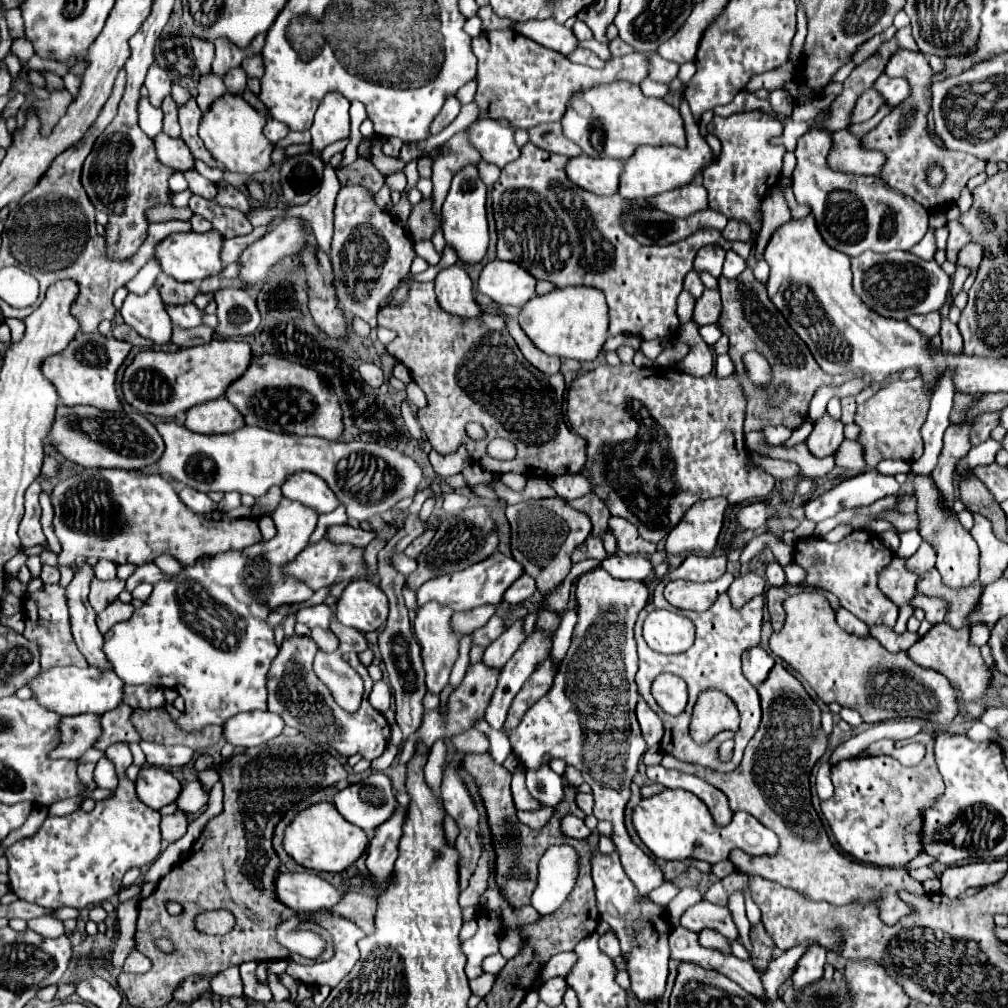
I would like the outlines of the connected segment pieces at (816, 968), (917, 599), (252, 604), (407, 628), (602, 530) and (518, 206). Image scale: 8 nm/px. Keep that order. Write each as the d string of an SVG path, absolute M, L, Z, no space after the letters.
M810 946L810 950L806 950L806 954L802 956L802 962L798 962L798 970L794 970L792 974L794 990L800 992L818 982L824 976L824 962L826 950L822 946Z
M918 592L914 596L914 608L924 608L928 622L932 622L932 624L942 622L944 616L946 616L946 604L942 600L926 598L926 596L920 596Z
M282 498L272 520L278 534L272 540L262 540L250 550L218 554L214 558L202 558L198 566L182 568L176 576L166 576L156 564L138 566L126 580L126 590L134 590L140 582L150 582L154 592L140 610L134 612L130 622L120 622L104 634L104 654L112 662L114 672L126 684L154 684L162 688L174 688L186 700L186 712L180 718L182 732L198 732L206 726L224 726L224 722L240 712L266 710L266 674L278 648L274 644L274 628L266 622L270 608L286 602L306 602L314 590L294 582L294 578L282 578L280 568L296 558L316 528L318 514L300 502Z
M408 514L408 518L404 520L404 526L398 530L398 534L380 550L378 554L378 586L382 588L382 592L388 596L390 600L390 614L388 614L388 622L384 626L384 630L378 636L378 646L380 646L380 654L382 654L382 662L386 666L388 672L388 680L390 686L394 688L394 702L396 702L396 722L402 728L404 736L414 734L420 724L422 724L422 716L424 716L424 706L422 706L422 698L426 694L426 682L424 682L424 666L422 666L422 658L420 658L420 646L414 638L412 626L410 626L410 614L408 608L404 604L402 598L402 588L406 582L406 576L398 574L392 566L390 566L390 554L396 552L404 552L404 548L416 540L418 536L422 536L426 530L426 524L420 520L418 514Z
M592 494L590 496L590 502L586 502L588 506L584 506L584 514L590 516L592 520L592 534L598 534L604 542L606 542L606 552L608 554L614 554L616 552L616 538L612 534L606 532L606 526L608 526L608 518L610 518L610 512L606 510L606 504L602 502L600 496Z
M528 142L524 148L522 148L522 154L518 158L518 162L510 162L510 166L506 166L502 170L502 176L500 180L494 184L494 190L492 190L492 210L494 210L494 220L496 220L496 232L498 232L498 244L496 244L496 256L500 260L508 260L508 262L516 262L518 266L522 266L528 274L532 274L536 280L546 280L550 284L554 284L556 288L566 288L566 286L594 286L594 288L600 288L604 294L606 294L606 300L608 300L608 308L610 308L610 334L616 336L616 334L632 334L632 336L638 336L642 340L656 340L656 338L662 338L662 336L674 336L676 330L678 330L678 316L676 316L676 298L678 294L682 292L682 282L684 282L684 276L692 270L692 262L694 262L694 256L696 252L706 246L706 244L720 244L724 250L734 250L736 254L742 254L744 260L748 260L748 254L750 254L750 248L754 244L754 238L750 238L750 242L728 242L722 238L722 234L718 234L718 230L700 230L696 234L692 234L690 238L686 240L680 240L680 242L674 242L674 244L668 244L668 246L642 246L638 244L624 228L622 228L622 214L630 210L630 200L622 198L620 194L614 194L614 196L596 196L588 190L582 190L580 186L576 186L568 176L566 176L566 162L568 158L566 156L558 156L558 154L550 154L546 150L538 150L532 142Z

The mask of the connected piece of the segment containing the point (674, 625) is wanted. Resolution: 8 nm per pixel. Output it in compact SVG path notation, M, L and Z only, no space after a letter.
M652 612L642 634L654 652L686 652L694 642L694 624L676 612Z

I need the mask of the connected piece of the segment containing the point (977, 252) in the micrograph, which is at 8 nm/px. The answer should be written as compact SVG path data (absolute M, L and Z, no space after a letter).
M966 244L960 254L958 254L958 260L956 260L956 266L964 266L970 270L970 274L976 272L978 264L982 260L982 246L980 244Z

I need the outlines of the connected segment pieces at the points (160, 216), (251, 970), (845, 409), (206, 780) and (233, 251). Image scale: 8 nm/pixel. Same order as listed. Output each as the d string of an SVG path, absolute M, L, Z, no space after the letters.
M156 204L146 210L146 220L152 222L162 222L162 220L190 220L192 210L186 208L174 208L170 204Z
M256 962L240 964L240 974L242 974L246 998L250 998L252 1002L262 1002L262 1004L268 1004L272 1000L270 988L266 984L260 984L260 980L256 976Z
M870 388L862 390L862 394L858 396L850 396L850 398L842 398L842 422L844 424L850 424L854 422L854 412L856 412L856 406L864 400L870 398Z
M211 768L198 773L198 780L205 791L210 792L212 786L220 779L218 768Z
M260 226L260 228L254 228L250 234L246 236L238 236L238 238L230 238L226 240L226 246L222 248L222 262L230 264L230 262L236 262L240 258L240 254L250 246L254 244L256 240L260 240L264 234L268 232L268 226Z

